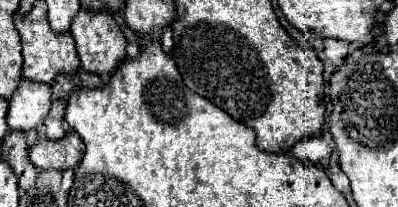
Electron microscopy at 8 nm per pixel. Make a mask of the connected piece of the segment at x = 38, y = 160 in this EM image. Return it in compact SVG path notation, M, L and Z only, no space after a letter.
M68 133L66 139L60 141L38 141L30 149L30 161L34 167L46 171L66 171L76 169L84 155L84 143L76 133Z

